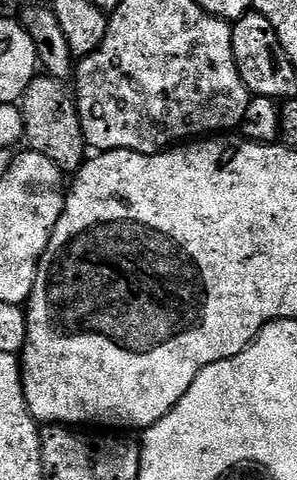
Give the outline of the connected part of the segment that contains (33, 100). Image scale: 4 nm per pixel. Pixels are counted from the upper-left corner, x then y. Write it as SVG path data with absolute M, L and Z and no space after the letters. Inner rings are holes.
M42 73L33 79L22 94L20 106L24 117L24 143L29 150L44 153L63 173L77 173L88 158L86 138L78 116L75 96L66 92L67 84Z

